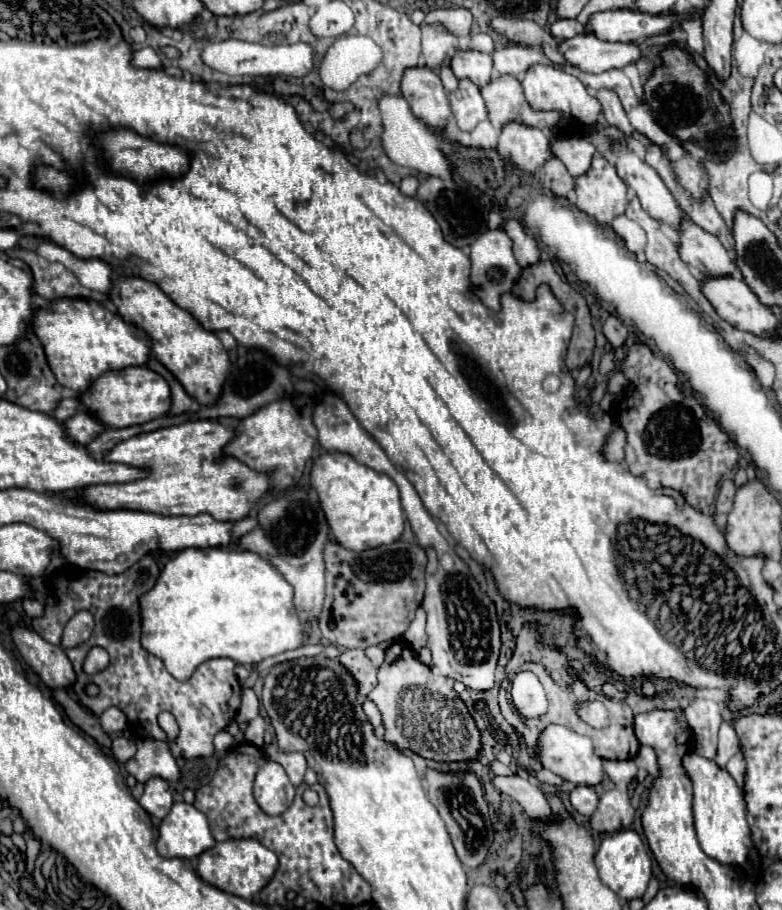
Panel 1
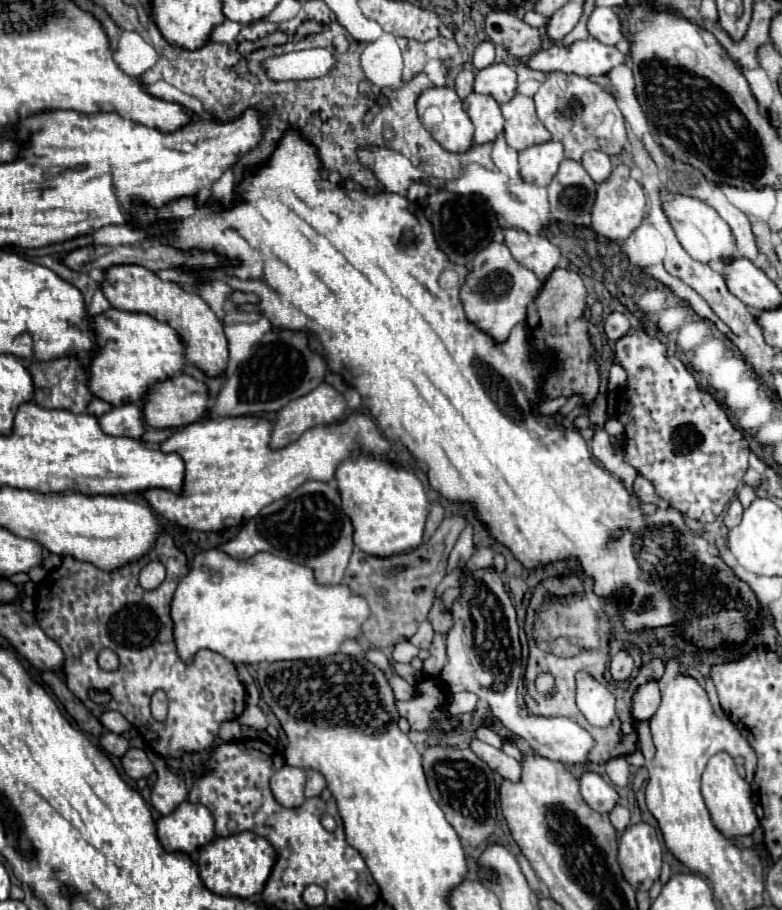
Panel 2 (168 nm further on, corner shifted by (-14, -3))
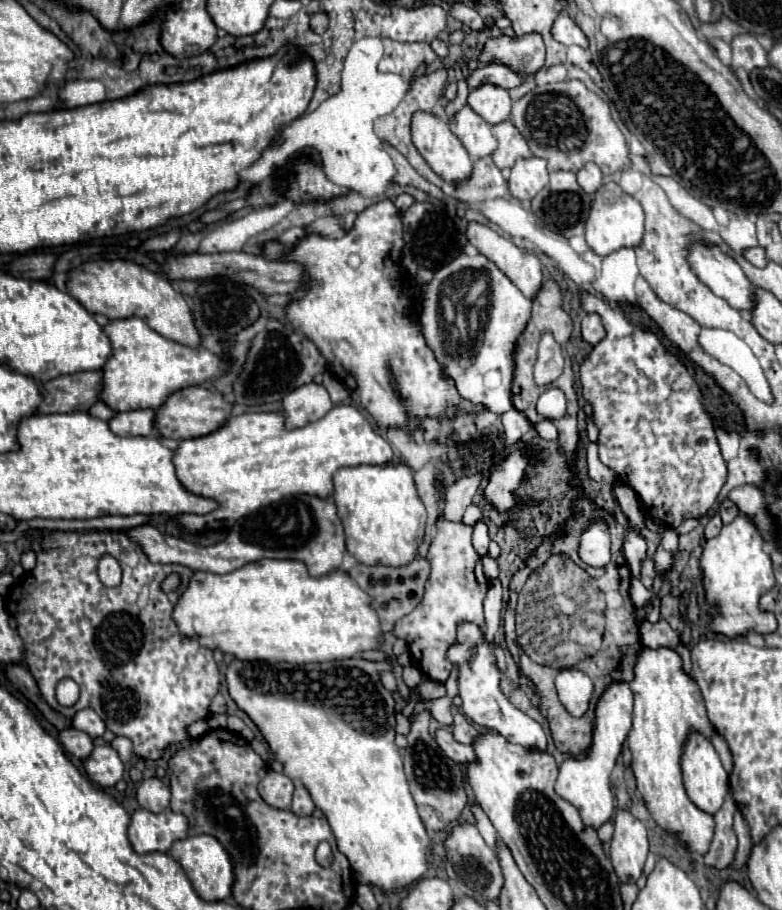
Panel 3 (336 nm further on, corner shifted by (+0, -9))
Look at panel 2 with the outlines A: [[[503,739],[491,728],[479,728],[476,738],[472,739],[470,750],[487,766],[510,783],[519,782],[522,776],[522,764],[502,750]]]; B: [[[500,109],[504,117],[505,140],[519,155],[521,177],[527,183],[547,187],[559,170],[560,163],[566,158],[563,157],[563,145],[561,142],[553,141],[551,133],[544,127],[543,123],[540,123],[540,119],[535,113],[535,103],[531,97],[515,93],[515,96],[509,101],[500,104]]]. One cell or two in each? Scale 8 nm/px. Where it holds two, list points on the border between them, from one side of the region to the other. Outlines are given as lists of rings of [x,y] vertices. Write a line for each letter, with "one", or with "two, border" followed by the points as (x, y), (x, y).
A: two, border (476, 738), (489, 744), (501, 750)
B: two, border (551, 140), (530, 144), (518, 152)

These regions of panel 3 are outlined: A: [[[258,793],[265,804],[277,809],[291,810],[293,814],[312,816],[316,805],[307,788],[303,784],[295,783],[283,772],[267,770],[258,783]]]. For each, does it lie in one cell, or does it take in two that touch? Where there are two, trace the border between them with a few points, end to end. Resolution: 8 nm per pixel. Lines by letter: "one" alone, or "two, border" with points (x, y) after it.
A: two, border (295, 783), (289, 806), (290, 809)

